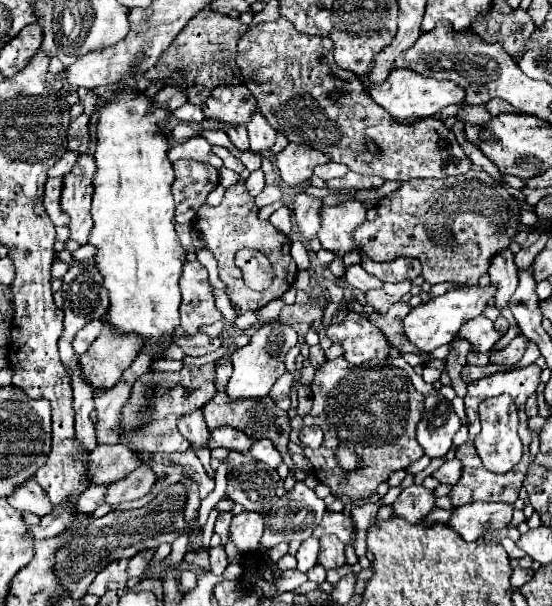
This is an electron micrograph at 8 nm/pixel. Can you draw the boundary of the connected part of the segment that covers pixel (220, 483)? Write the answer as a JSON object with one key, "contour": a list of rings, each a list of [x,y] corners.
{"contour":[[[226,461],[221,462],[216,470],[214,490],[201,501],[197,519],[201,524],[201,529],[206,524],[211,509],[226,495],[228,473],[228,463]]]}

